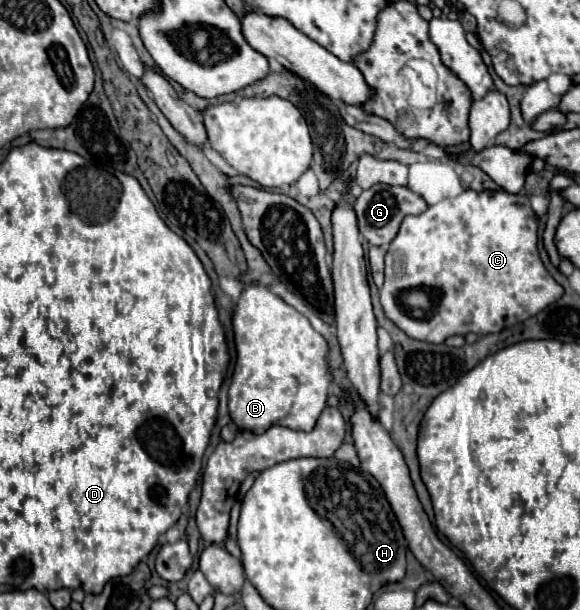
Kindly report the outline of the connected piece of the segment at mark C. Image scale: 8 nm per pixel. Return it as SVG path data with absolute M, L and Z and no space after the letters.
M466 189L460 195L456 195L454 199L440 201L440 203L428 207L424 213L408 215L408 219L404 219L396 239L390 243L388 253L386 253L386 281L384 281L384 287L380 289L380 303L384 307L386 317L390 321L394 321L394 325L400 327L408 337L418 339L418 341L426 341L426 343L444 343L452 335L498 333L498 331L506 329L506 327L514 325L518 321L518 317L522 317L522 321L524 321L524 319L540 313L544 307L558 301L562 295L564 295L564 287L554 281L554 277L546 271L544 263L540 261L540 253L538 253L538 221L536 221L534 209L530 207L528 195L524 191L512 195L512 193L506 193L506 191L480 191L478 193L478 191Z

